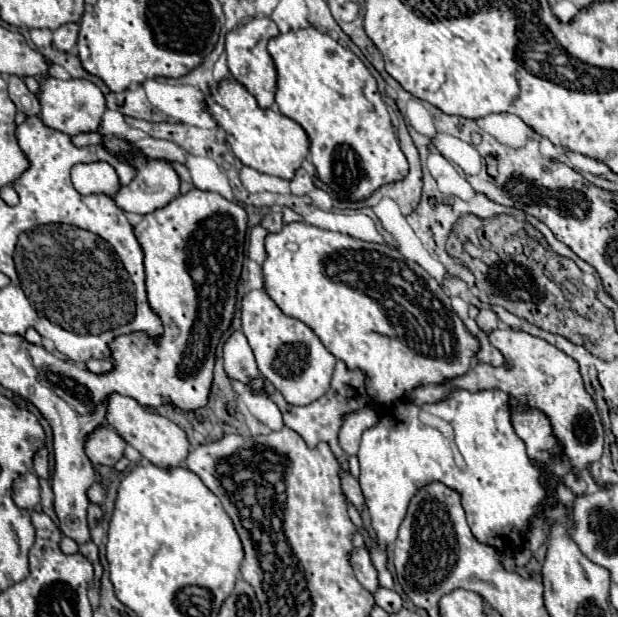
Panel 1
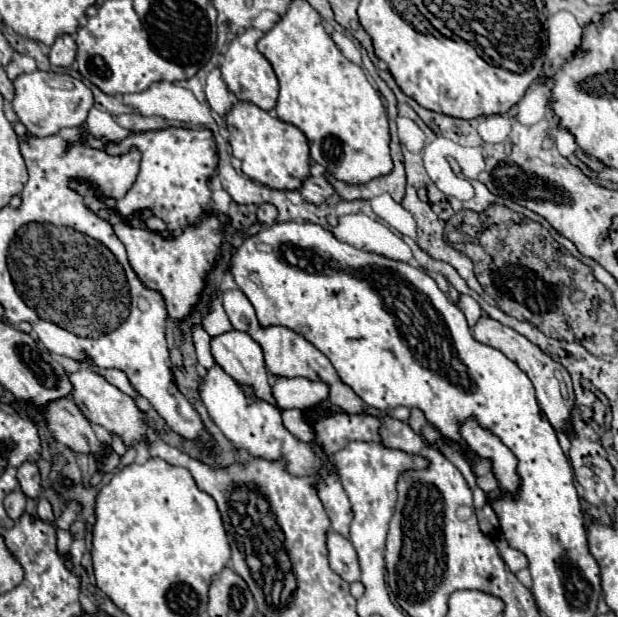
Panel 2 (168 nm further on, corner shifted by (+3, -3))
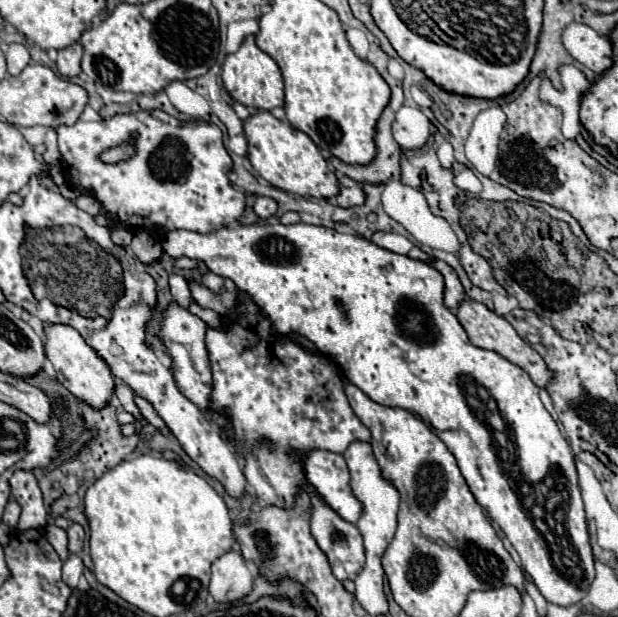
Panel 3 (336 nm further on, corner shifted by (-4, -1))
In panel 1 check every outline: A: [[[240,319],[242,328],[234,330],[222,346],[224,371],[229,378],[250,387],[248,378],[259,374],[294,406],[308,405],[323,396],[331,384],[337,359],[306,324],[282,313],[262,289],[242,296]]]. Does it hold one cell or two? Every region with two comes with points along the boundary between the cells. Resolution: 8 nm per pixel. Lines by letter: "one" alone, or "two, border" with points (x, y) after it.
A: two, border (241, 329), (254, 356), (259, 373)

